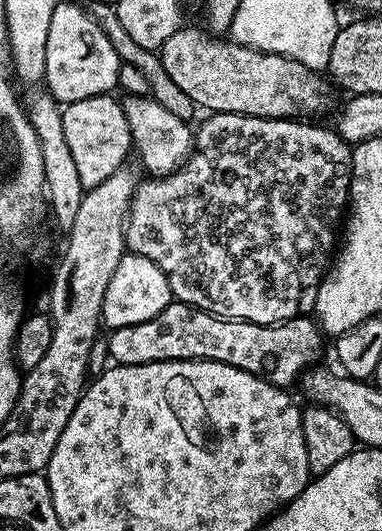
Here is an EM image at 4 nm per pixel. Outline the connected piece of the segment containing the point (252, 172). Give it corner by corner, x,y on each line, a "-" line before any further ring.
213,113
205,118
209,119
202,121
201,128
199,126
196,128
195,146
182,167
178,167
176,171
172,171
169,175
146,178
146,183
145,180
138,182
137,192
133,194
133,200
129,206
129,217
125,221
126,248
128,248
128,250
134,255
142,255
143,257
147,257
148,260
155,261
168,277
168,285
172,290
174,298
178,302
187,304
194,310
210,312
220,319
233,319
246,323
271,325
285,323
287,320
298,317
308,316
314,307
315,297
318,296
319,285
324,279
324,274
328,271
330,266
335,251
335,240
339,235
339,224
342,222
343,212
346,210
349,201
349,182
351,181
351,173
353,172
353,147
346,143
344,137
338,135
332,126
316,127
316,125
313,124
313,121
305,121
309,123
297,123
301,121
298,121
296,118
264,119
263,117
255,117
254,115
236,115
235,113

